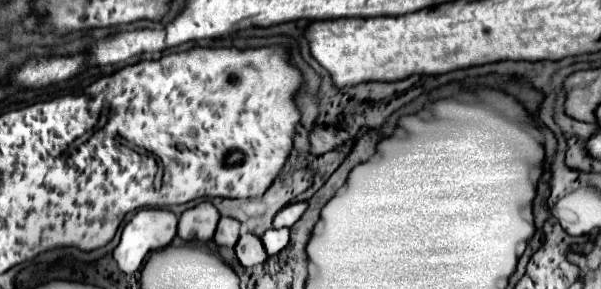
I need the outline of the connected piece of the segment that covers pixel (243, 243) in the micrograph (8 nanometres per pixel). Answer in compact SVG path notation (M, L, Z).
M242 233L236 245L236 255L244 267L254 267L260 265L268 259L266 247L262 245L260 237L254 237L252 233Z

